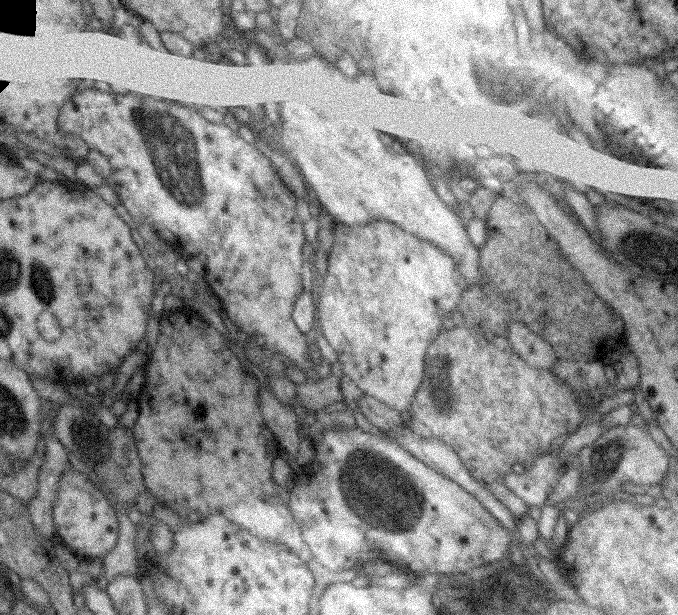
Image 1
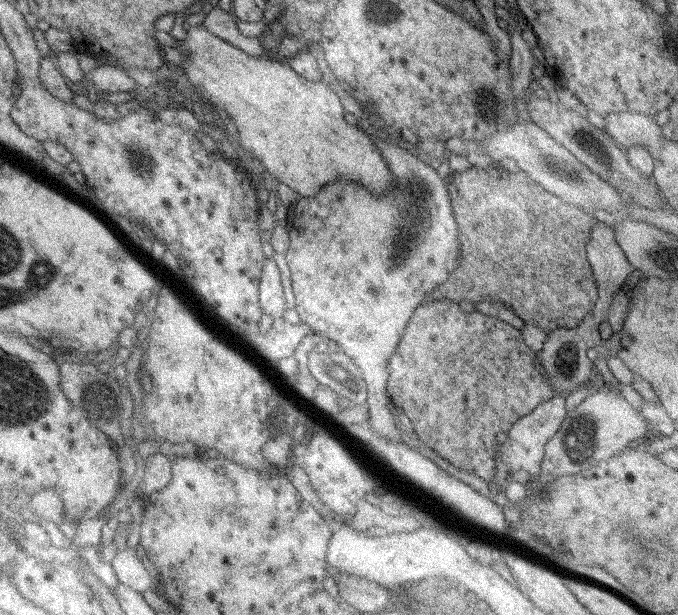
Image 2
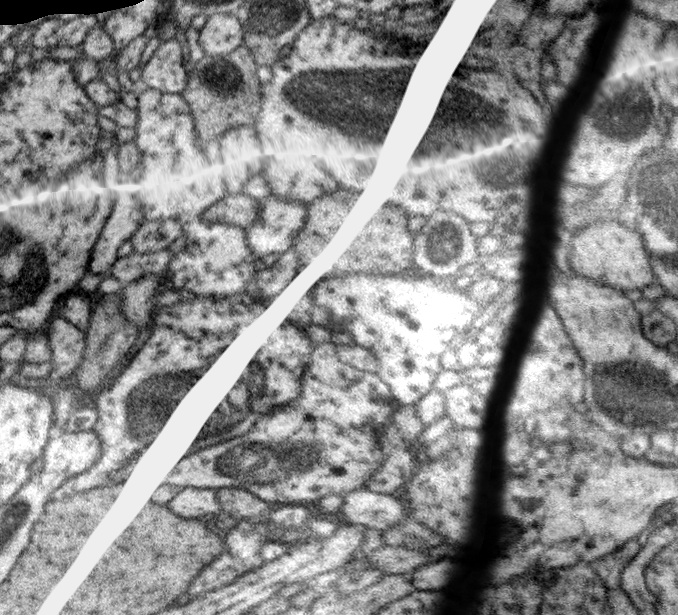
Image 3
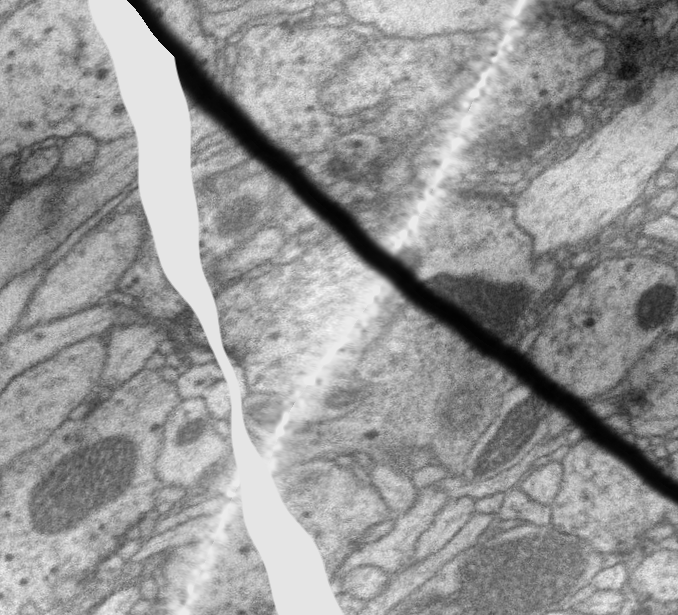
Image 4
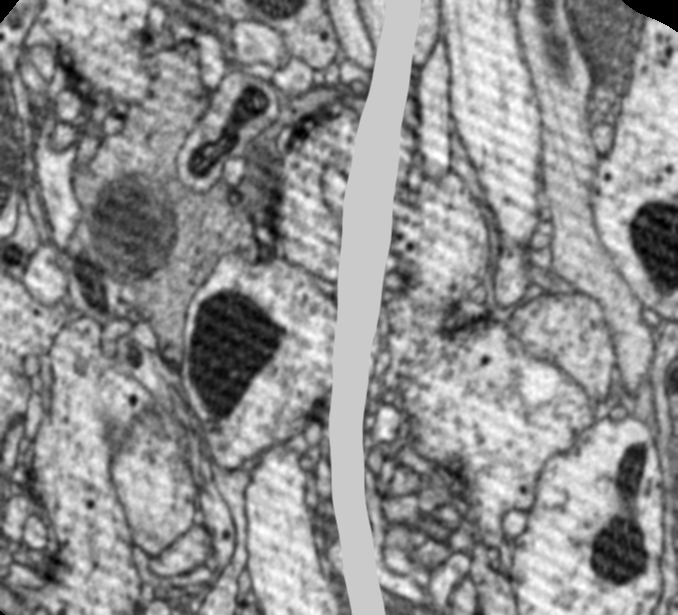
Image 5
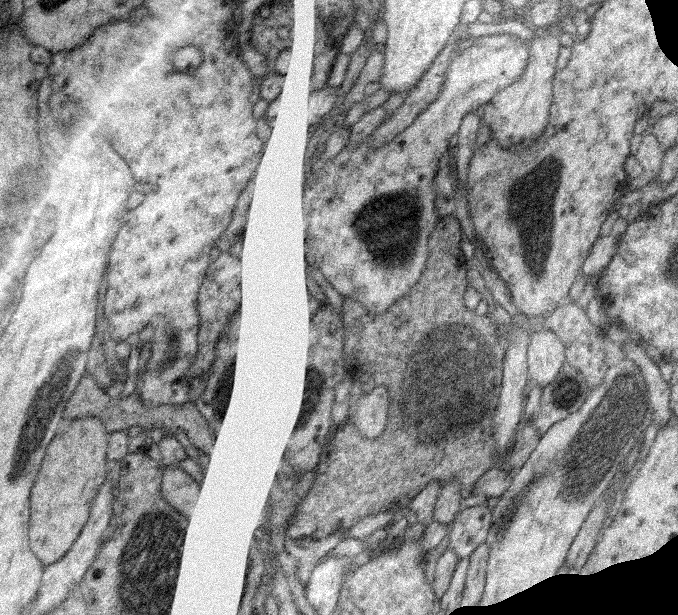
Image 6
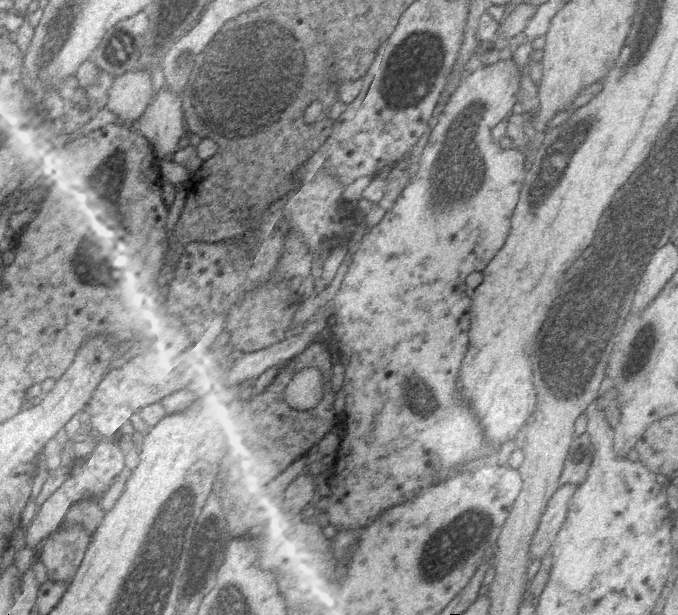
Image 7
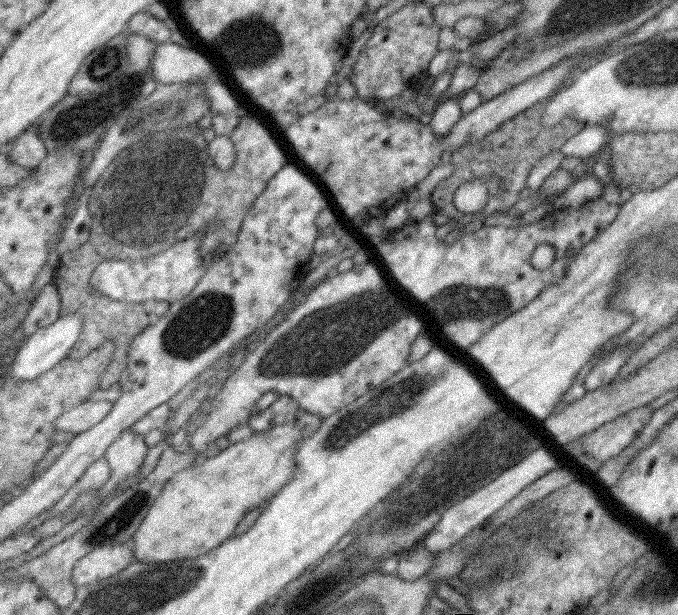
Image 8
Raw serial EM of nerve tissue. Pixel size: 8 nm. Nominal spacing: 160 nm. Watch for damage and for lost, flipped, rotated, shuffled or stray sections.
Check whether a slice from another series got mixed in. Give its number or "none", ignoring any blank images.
3

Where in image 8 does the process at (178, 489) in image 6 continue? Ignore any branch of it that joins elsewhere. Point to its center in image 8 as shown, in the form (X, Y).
(125, 454)

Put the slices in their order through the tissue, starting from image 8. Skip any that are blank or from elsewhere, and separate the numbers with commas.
8, 7, 6, 5, 4, 2, 1

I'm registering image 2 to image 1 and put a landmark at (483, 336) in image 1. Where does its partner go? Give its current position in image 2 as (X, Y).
(457, 303)

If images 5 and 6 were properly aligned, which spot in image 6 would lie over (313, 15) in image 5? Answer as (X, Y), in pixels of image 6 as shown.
(135, 499)

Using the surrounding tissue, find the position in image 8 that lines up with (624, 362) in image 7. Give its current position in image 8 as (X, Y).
(530, 481)

